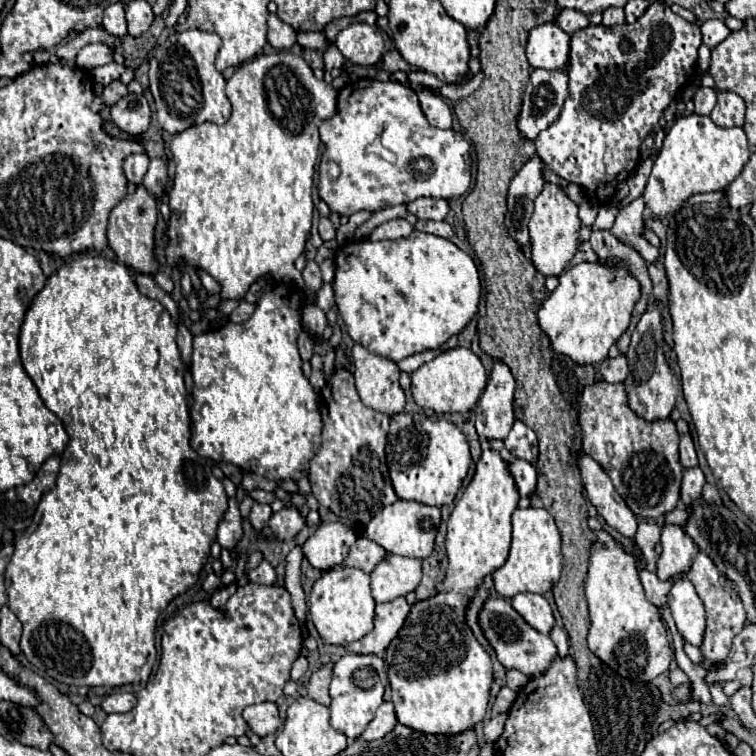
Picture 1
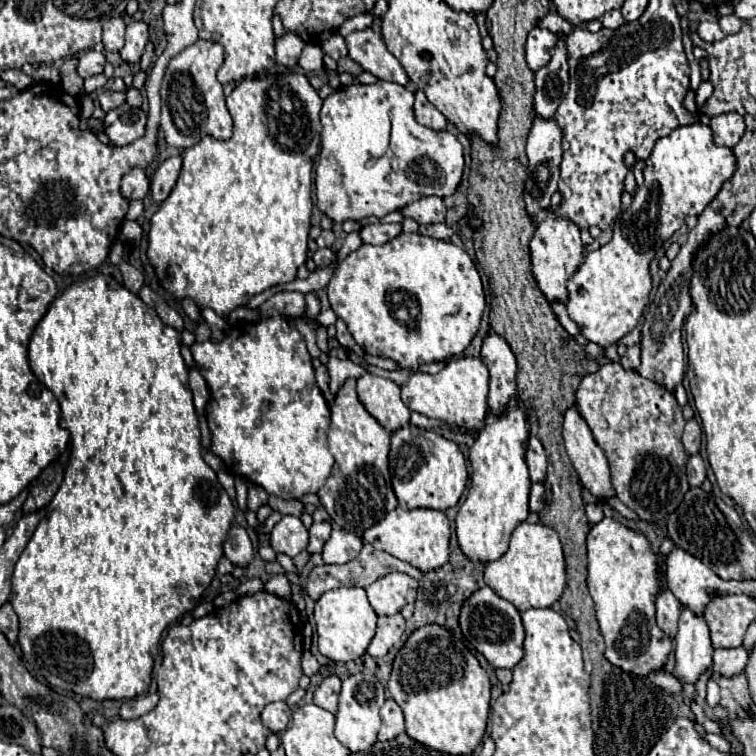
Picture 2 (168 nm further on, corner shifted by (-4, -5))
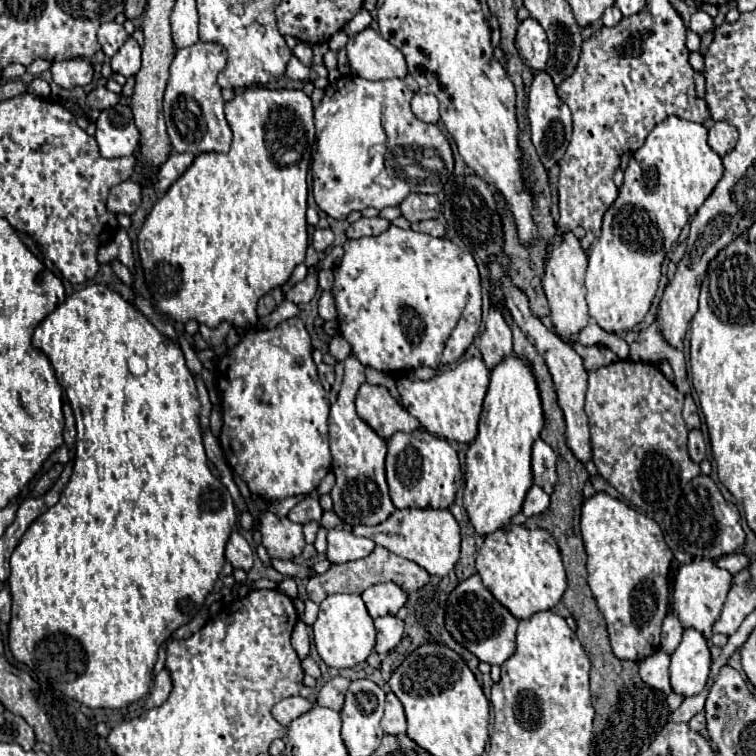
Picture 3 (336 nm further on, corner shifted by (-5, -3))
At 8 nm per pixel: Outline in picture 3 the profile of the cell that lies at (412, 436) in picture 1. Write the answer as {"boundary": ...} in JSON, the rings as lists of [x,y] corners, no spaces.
{"boundary":[[[421,428],[411,434],[397,432],[387,440],[385,468],[389,496],[395,508],[449,508],[463,482],[457,452],[445,438],[437,438]]]}

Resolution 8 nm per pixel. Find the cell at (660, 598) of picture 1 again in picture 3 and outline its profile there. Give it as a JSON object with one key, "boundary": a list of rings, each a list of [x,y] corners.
{"boundary":[[[669,612],[665,616],[663,628],[661,628],[661,650],[667,654],[673,654],[681,642],[681,634],[683,634],[683,628],[681,628],[677,616],[673,612]]]}

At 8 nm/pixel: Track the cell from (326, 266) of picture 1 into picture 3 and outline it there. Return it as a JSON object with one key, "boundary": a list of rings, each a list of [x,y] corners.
{"boundary":[[[251,86],[245,90],[237,90],[235,98],[231,102],[225,102],[225,118],[233,132],[231,150],[227,154],[199,154],[195,158],[191,168],[187,168],[187,172],[163,194],[163,198],[153,206],[153,210],[145,218],[145,224],[137,236],[137,248],[139,248],[145,280],[149,284],[149,294],[153,296],[157,310],[161,310],[167,318],[181,324],[189,320],[197,320],[199,324],[205,324],[209,328],[217,328],[221,322],[229,322],[241,328],[253,328],[257,324],[255,310],[257,310],[259,298],[265,296],[269,290],[283,286],[289,280],[293,268],[305,260],[305,250],[309,246],[306,210],[308,207],[307,175],[313,144],[315,144],[313,106],[311,106],[311,98],[301,90],[267,90],[261,86]]]}

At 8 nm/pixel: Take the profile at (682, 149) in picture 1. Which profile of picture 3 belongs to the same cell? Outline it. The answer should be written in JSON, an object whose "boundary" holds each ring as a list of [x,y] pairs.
{"boundary":[[[669,116],[665,122],[657,124],[647,136],[645,144],[633,152],[633,158],[629,160],[629,166],[625,170],[623,186],[619,188],[619,196],[603,216],[601,236],[589,250],[589,268],[585,274],[589,316],[605,332],[629,330],[645,318],[647,310],[653,304],[661,278],[661,264],[667,252],[677,242],[681,228],[689,222],[691,216],[695,216],[695,210],[713,192],[721,176],[723,164],[721,158],[707,144],[707,128],[703,124],[687,122],[677,116]]]}

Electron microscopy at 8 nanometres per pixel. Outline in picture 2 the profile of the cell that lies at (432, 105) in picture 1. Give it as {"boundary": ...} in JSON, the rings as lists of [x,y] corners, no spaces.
{"boundary":[[[422,90],[416,92],[416,102],[414,102],[414,114],[416,114],[416,120],[432,130],[446,130],[446,116],[440,114],[440,110],[426,98],[426,94]]]}

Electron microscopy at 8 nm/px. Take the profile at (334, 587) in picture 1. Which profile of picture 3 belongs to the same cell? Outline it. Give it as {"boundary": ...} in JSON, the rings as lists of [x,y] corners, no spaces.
{"boundary":[[[333,594],[319,606],[319,618],[313,624],[313,638],[319,658],[331,668],[353,668],[367,660],[375,646],[375,626],[359,594]]]}

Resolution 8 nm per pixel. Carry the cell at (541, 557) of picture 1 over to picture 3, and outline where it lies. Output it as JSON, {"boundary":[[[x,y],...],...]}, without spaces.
{"boundary":[[[509,524],[485,536],[477,552],[477,572],[483,586],[517,618],[525,620],[541,610],[557,606],[565,592],[565,570],[555,538],[547,530],[529,530]]]}

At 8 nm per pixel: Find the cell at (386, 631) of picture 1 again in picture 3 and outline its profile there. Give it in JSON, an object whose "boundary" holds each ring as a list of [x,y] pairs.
{"boundary":[[[381,616],[381,618],[375,618],[375,628],[377,628],[375,650],[379,654],[385,654],[385,652],[393,650],[401,642],[403,620],[399,620],[395,616]]]}

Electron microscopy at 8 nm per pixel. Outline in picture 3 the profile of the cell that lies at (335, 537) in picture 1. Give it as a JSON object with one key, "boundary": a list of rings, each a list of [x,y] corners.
{"boundary":[[[341,528],[327,530],[327,540],[329,540],[327,560],[333,564],[365,558],[375,548],[375,542],[371,542],[369,538],[357,538]]]}

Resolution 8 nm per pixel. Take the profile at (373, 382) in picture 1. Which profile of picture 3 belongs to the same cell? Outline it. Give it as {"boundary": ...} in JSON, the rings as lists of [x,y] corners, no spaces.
{"boundary":[[[363,384],[355,398],[357,416],[367,422],[383,440],[389,440],[395,432],[411,432],[419,428],[419,420],[407,414],[399,402],[383,386]]]}

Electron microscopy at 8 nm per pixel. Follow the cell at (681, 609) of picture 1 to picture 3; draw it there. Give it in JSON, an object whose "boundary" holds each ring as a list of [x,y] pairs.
{"boundary":[[[685,630],[679,648],[671,656],[671,690],[683,698],[697,696],[707,684],[711,654],[707,640],[697,630]]]}

